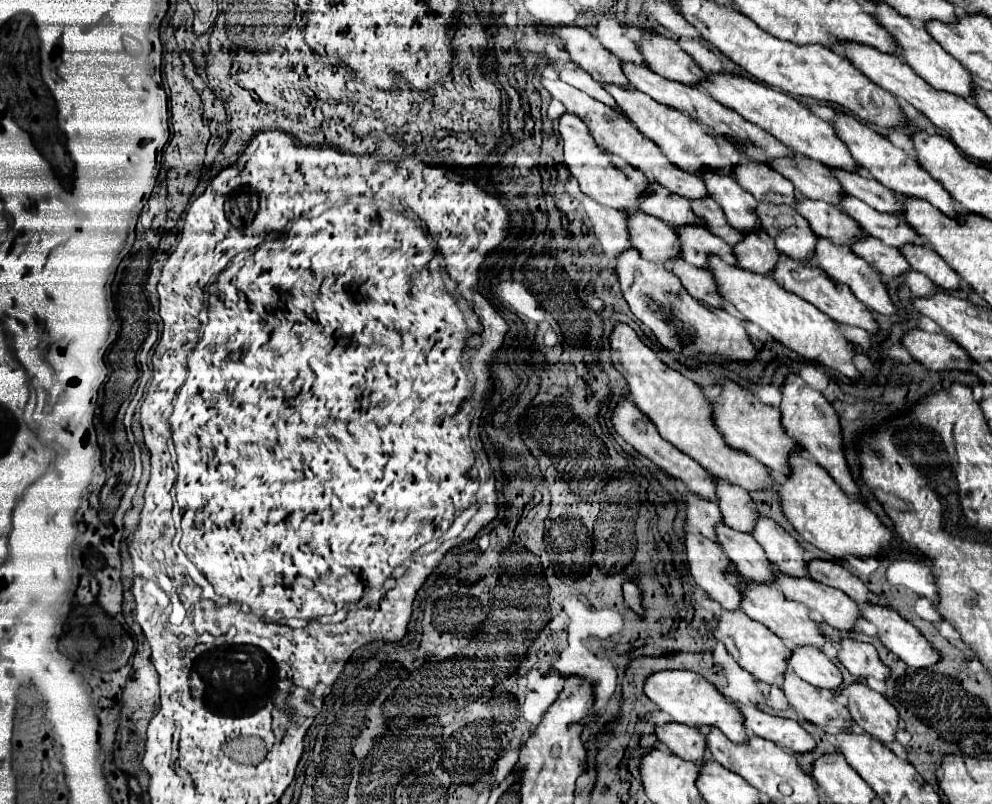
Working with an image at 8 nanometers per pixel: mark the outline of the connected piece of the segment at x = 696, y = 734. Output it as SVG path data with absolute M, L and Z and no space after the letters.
M669 723L655 727L655 735L661 745L671 749L677 757L691 761L691 763L701 763L707 753L707 743L705 735L699 729L679 725L679 723Z

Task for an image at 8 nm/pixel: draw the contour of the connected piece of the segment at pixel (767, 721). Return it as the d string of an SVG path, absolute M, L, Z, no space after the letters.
M735 703L735 705L743 711L745 727L749 729L749 733L769 739L779 747L785 747L785 751L793 755L811 753L817 747L815 739L797 721L767 715L751 705L741 705L741 703Z

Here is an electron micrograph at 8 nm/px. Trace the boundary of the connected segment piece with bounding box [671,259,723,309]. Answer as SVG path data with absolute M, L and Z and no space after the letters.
M673 259L671 271L683 281L683 285L691 297L695 297L715 309L723 307L723 299L717 295L717 283L713 283L713 275L709 275L709 271L691 267L683 259Z

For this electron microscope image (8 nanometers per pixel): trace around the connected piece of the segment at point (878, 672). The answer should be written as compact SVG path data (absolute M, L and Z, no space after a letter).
M843 639L841 641L841 651L839 651L839 661L845 665L845 669L861 679L875 677L875 679L889 679L891 671L881 663L875 647L871 643L861 643L853 639Z

